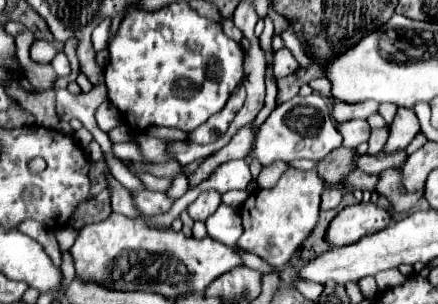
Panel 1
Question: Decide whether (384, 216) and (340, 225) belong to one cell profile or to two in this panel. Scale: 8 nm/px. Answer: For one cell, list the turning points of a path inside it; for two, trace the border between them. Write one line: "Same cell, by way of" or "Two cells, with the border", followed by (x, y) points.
Same cell, by way of (382, 214)

